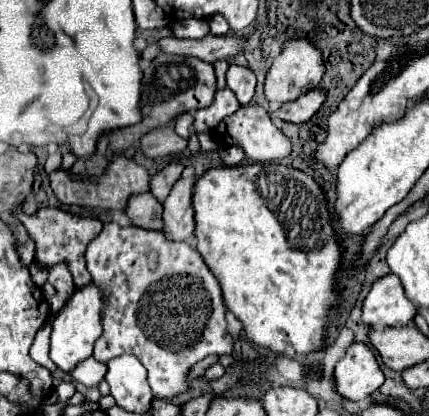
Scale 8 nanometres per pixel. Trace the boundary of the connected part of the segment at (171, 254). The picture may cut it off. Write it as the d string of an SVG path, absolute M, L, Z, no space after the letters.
M109 222L103 226L101 234L87 246L87 270L91 272L93 276L93 284L97 284L103 292L103 312L101 312L101 324L103 324L103 334L97 338L95 342L95 352L93 356L99 360L99 362L109 362L111 358L117 358L121 354L133 354L141 360L141 364L147 368L149 372L149 386L153 390L153 396L155 398L173 398L177 394L183 394L189 390L189 370L195 362L203 360L205 356L209 354L231 354L233 352L233 338L231 334L227 332L227 322L225 322L225 304L223 304L223 298L221 298L221 288L219 288L219 282L217 278L213 276L213 272L207 268L207 264L201 260L199 252L195 248L191 248L187 242L175 242L175 240L169 240L165 238L163 232L157 232L157 230L145 230L145 228L137 228L137 226L129 226L129 228L121 228L117 222Z

